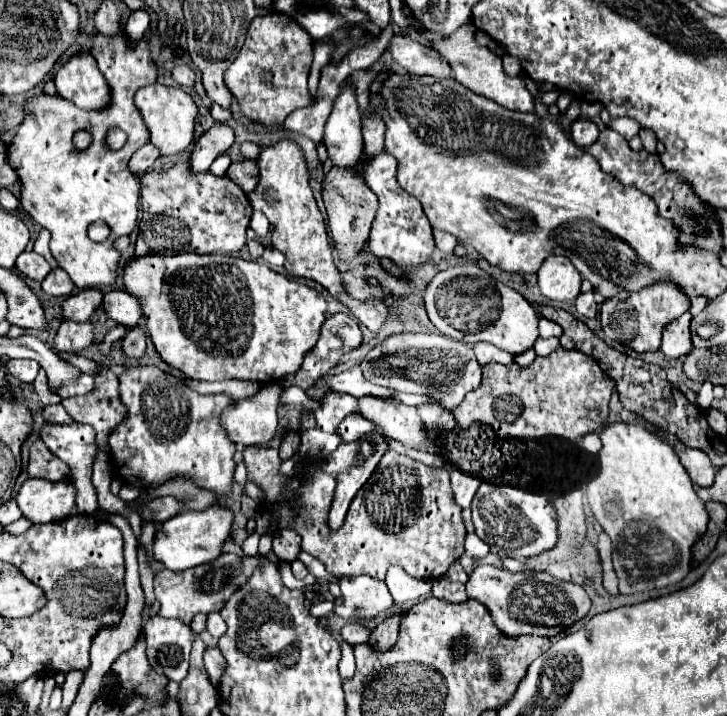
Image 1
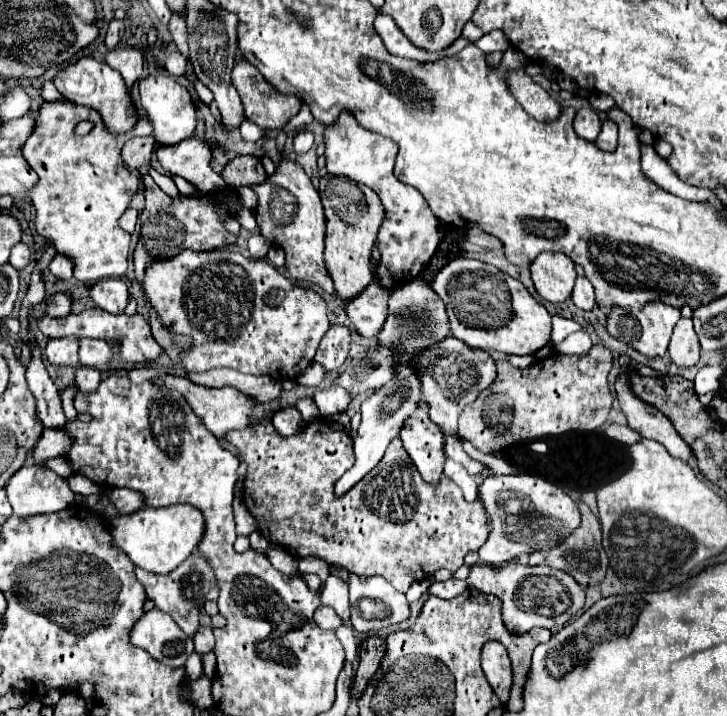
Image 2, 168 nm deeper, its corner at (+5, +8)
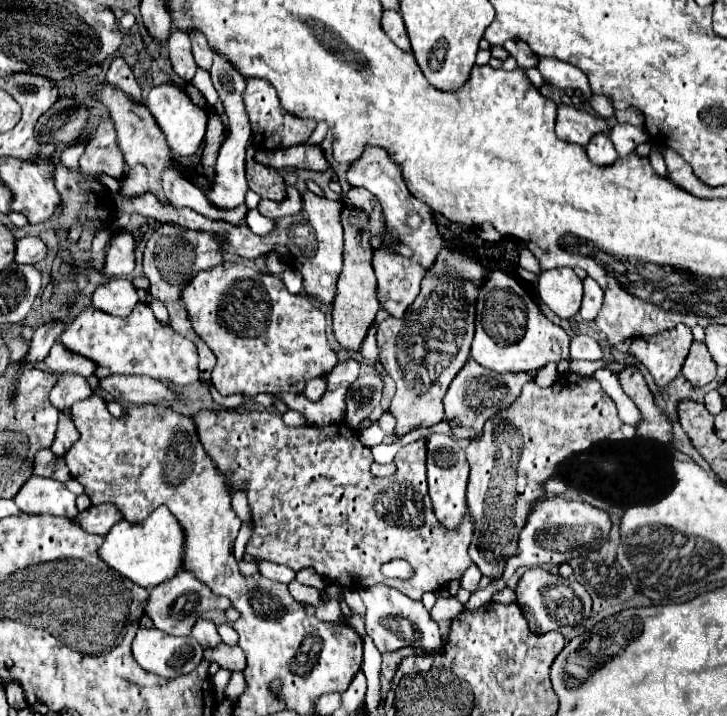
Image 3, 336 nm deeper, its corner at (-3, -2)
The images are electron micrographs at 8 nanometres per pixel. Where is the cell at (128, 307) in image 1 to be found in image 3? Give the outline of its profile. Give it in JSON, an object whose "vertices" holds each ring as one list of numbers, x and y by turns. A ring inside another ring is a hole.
{"vertices":[[127,278,109,280,107,284,97,286,97,290,93,292,93,306,101,312,107,312,119,318,129,316,137,302,139,302,137,290,133,282,129,282]]}

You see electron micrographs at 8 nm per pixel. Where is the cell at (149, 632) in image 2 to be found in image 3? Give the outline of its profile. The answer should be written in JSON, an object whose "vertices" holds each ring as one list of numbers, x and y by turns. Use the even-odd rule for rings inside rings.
{"vertices":[[139,628,133,656,147,672,177,678,193,672,203,658,203,648,191,636,177,638,157,628]]}

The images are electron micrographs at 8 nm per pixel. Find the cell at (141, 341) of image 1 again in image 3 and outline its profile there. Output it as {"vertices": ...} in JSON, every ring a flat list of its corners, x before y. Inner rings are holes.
{"vertices":[[55,342,51,352,47,354,47,358,43,360,43,366,55,374,61,374,63,370,67,372,77,372,81,376,93,376,95,374,95,368,97,364,93,364,93,360,81,356,81,354,75,354,71,350,67,350,61,342]]}

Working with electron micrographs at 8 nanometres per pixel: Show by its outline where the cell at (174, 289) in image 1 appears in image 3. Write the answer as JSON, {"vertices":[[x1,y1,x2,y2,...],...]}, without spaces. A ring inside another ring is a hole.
{"vertices":[[221,262,209,270,197,272,191,282,181,290,181,300,191,320,193,330,217,356,211,372,211,382,219,394,301,394,307,380,327,376,337,364,337,352,331,348,325,334,325,314,311,304,307,296,289,294,281,276,269,272,255,272,253,268,237,262]]}

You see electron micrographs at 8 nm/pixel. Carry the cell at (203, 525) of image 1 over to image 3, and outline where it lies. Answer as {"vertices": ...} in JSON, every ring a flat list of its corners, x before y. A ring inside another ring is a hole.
{"vertices":[[157,508,147,520,139,524,131,524,127,520,117,522,109,534,105,536,103,546,99,548,99,556,115,568,125,578,133,580,143,588,153,588,165,580,171,580,183,568,185,554,185,532,179,520,167,510]]}

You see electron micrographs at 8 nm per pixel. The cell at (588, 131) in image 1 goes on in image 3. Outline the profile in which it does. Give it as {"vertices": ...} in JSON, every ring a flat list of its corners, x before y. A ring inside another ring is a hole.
{"vertices":[[597,132,589,140,585,150,587,150,589,160,593,164,597,164,597,166,609,166,609,164,613,164,617,160,617,152,613,148,613,142,611,142,609,134,605,134,605,132]]}

